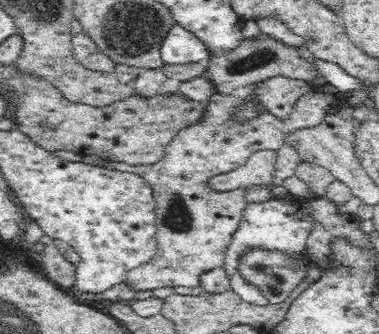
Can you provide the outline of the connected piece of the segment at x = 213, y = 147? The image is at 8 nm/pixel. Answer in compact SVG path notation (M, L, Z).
M330 83L321 84L322 92L310 92L304 94L294 106L292 113L286 120L275 118L263 105L258 106L258 116L252 120L244 120L244 124L239 124L238 120L232 118L232 112L238 108L246 106L249 99L240 99L233 95L214 94L211 102L200 101L205 111L203 116L194 124L182 127L174 134L173 140L166 146L165 156L160 158L154 164L136 164L132 166L126 162L106 161L110 170L120 172L129 172L145 178L153 190L155 198L155 216L156 216L156 254L146 262L136 268L126 272L126 284L132 290L154 290L155 288L164 288L165 286L189 286L197 287L198 274L218 268L224 260L224 248L230 241L230 235L234 234L239 224L240 215L242 215L242 206L246 200L246 188L234 188L226 192L218 193L208 187L209 179L216 174L236 170L244 165L250 156L260 150L276 151L284 142L287 134L294 130L311 128L320 125L327 116L329 109L335 104L340 91L332 87Z

